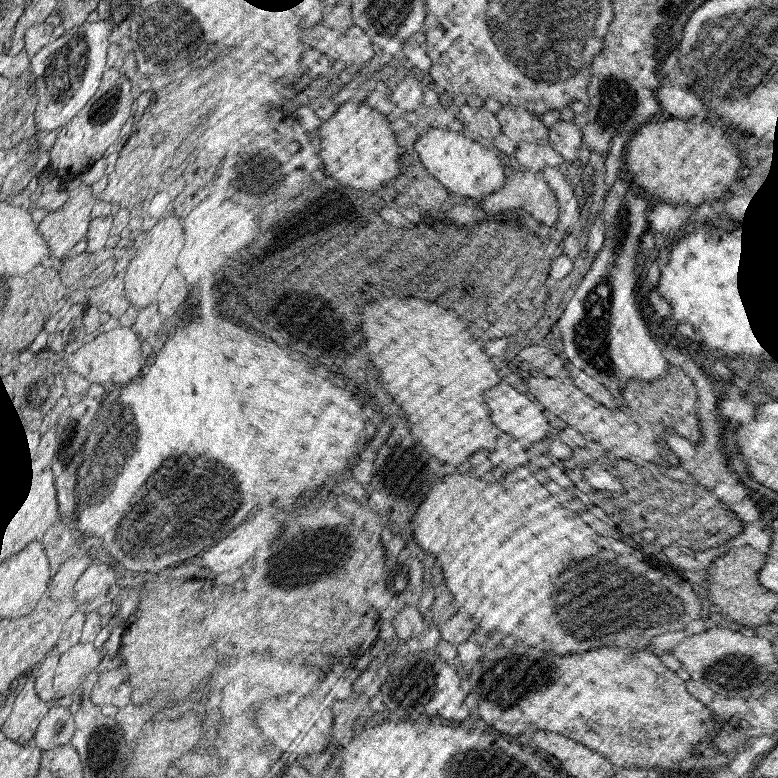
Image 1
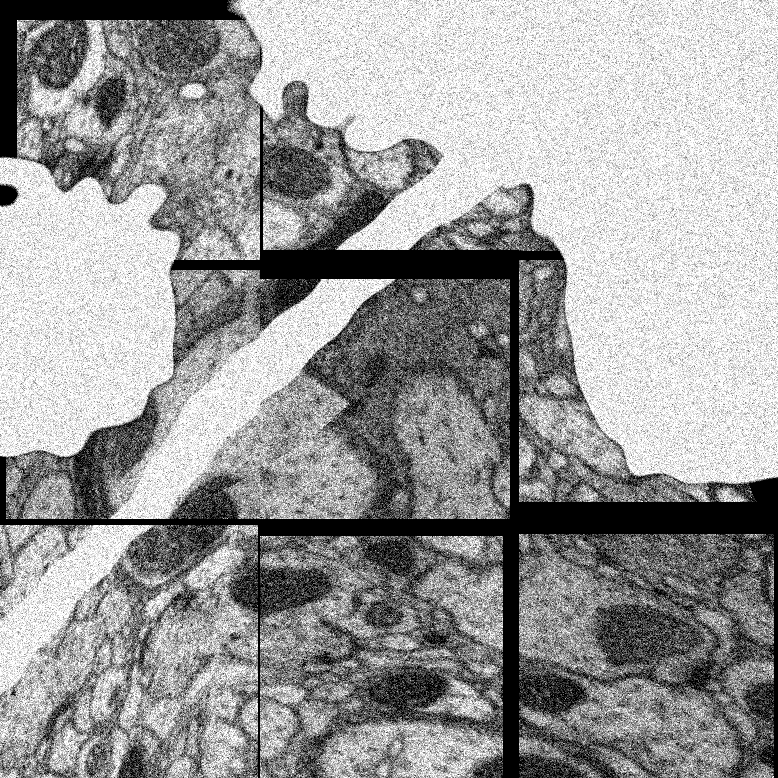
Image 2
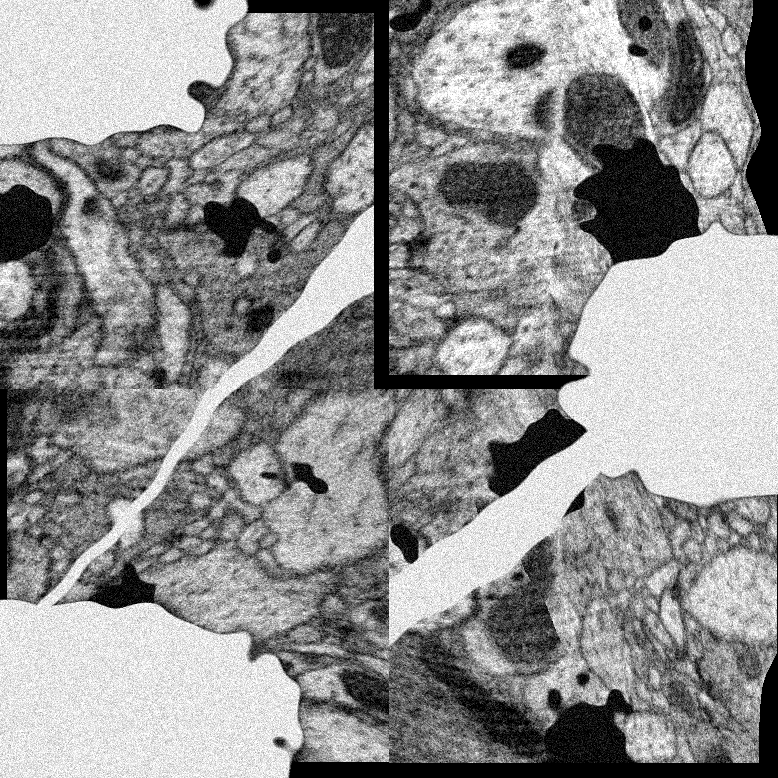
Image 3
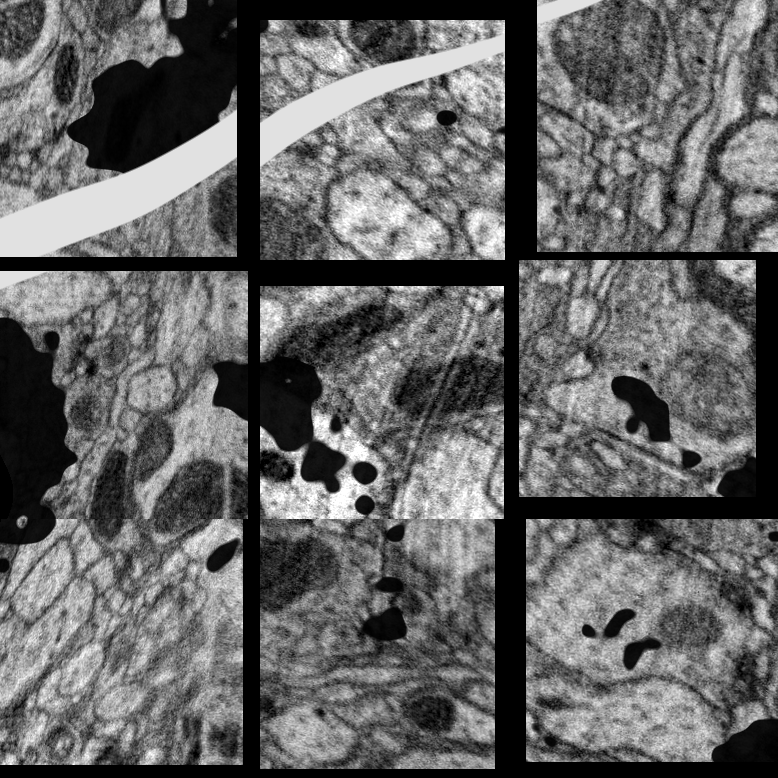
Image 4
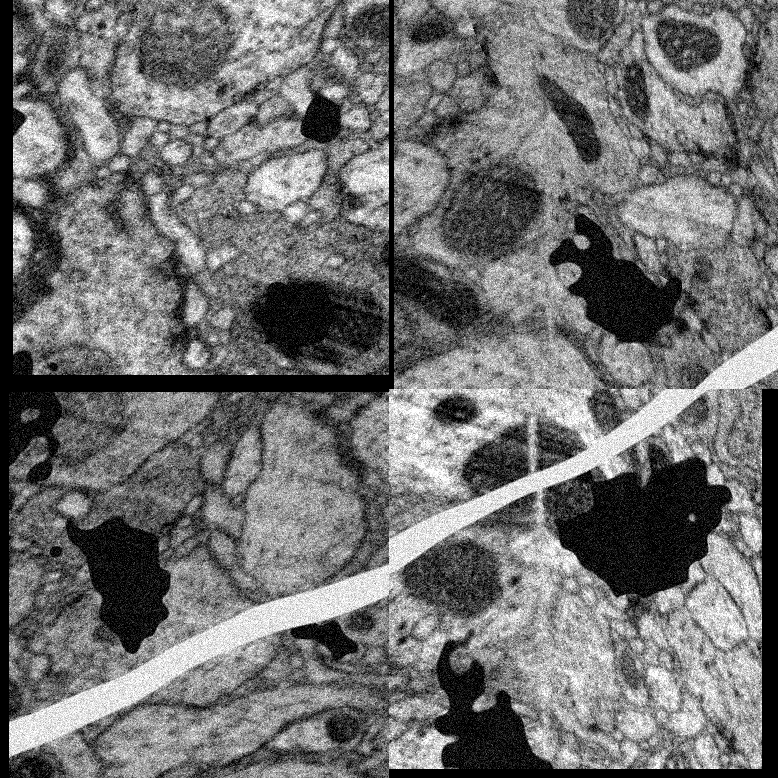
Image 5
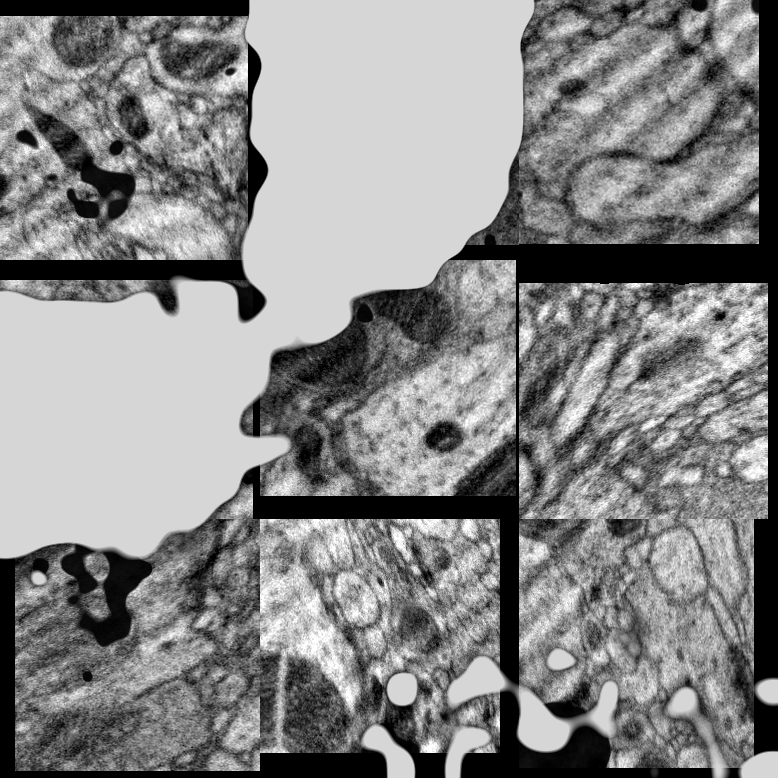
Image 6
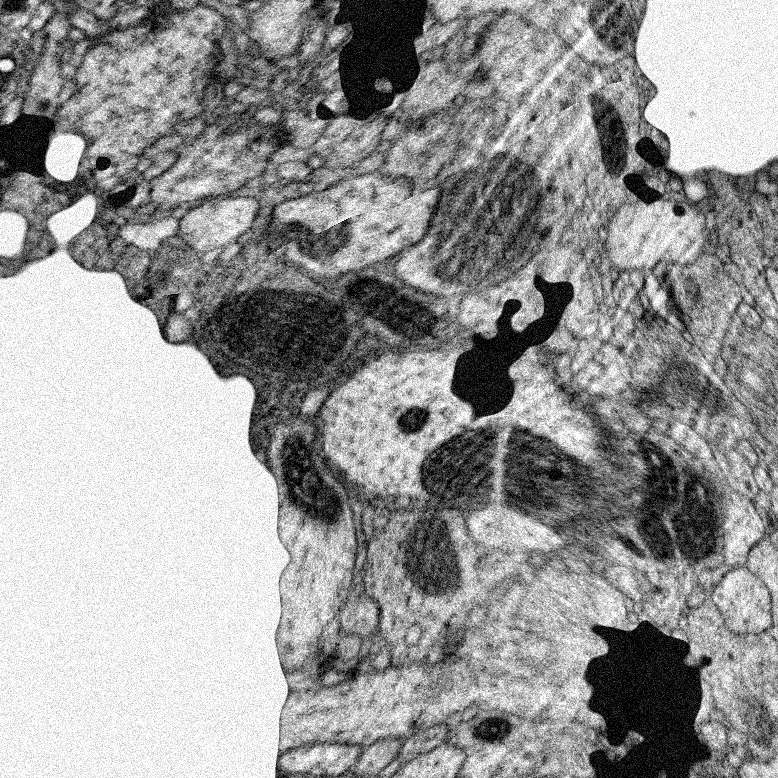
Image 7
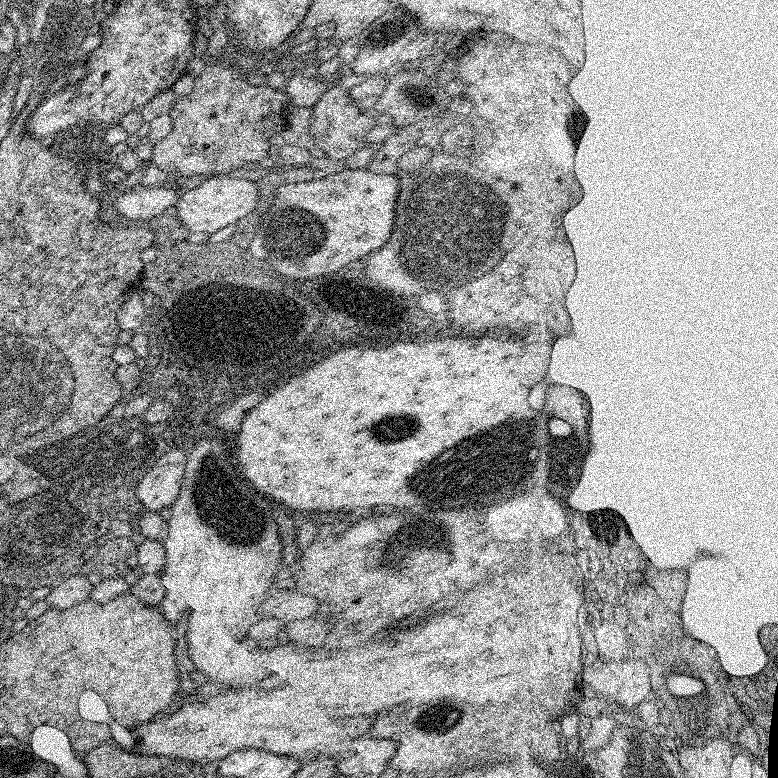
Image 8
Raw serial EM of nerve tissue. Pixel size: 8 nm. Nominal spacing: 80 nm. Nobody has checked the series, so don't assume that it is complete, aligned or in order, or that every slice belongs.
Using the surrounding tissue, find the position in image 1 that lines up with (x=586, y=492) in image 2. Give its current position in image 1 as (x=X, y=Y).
(x=612, y=479)

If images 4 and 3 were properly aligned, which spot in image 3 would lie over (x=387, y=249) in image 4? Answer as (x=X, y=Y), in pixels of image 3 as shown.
(x=361, y=196)

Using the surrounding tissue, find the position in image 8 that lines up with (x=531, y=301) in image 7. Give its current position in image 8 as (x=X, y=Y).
(x=529, y=286)

